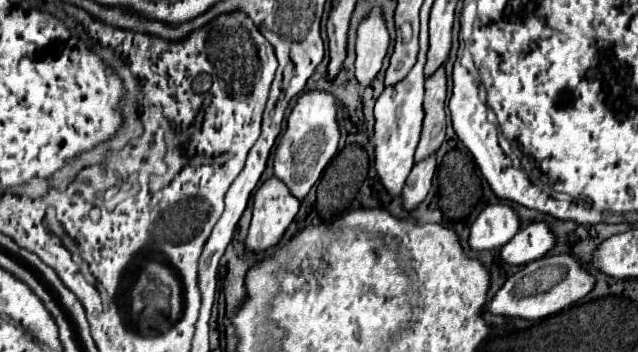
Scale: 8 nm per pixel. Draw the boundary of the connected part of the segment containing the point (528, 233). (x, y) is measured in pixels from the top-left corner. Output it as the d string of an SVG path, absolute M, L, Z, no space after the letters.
M532 222L501 248L501 260L511 266L523 266L545 256L553 244L555 236L551 234L549 226L545 222Z

